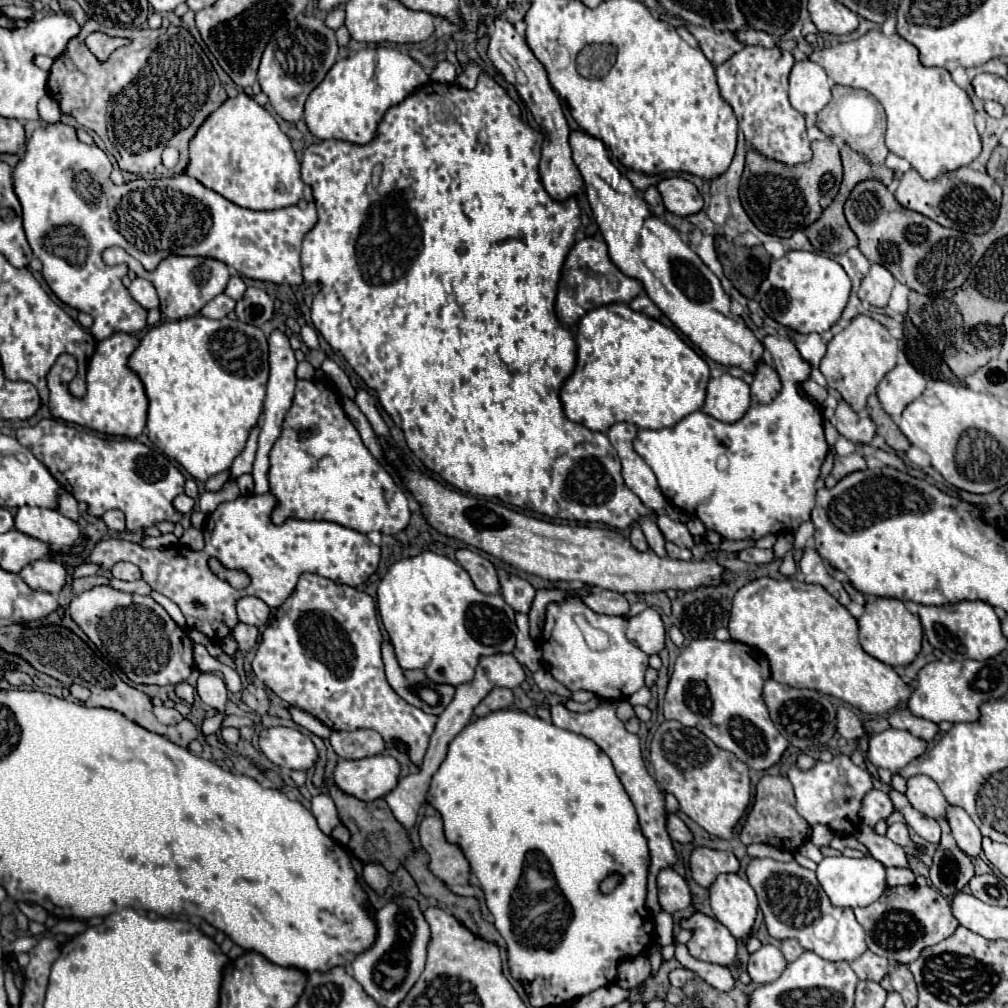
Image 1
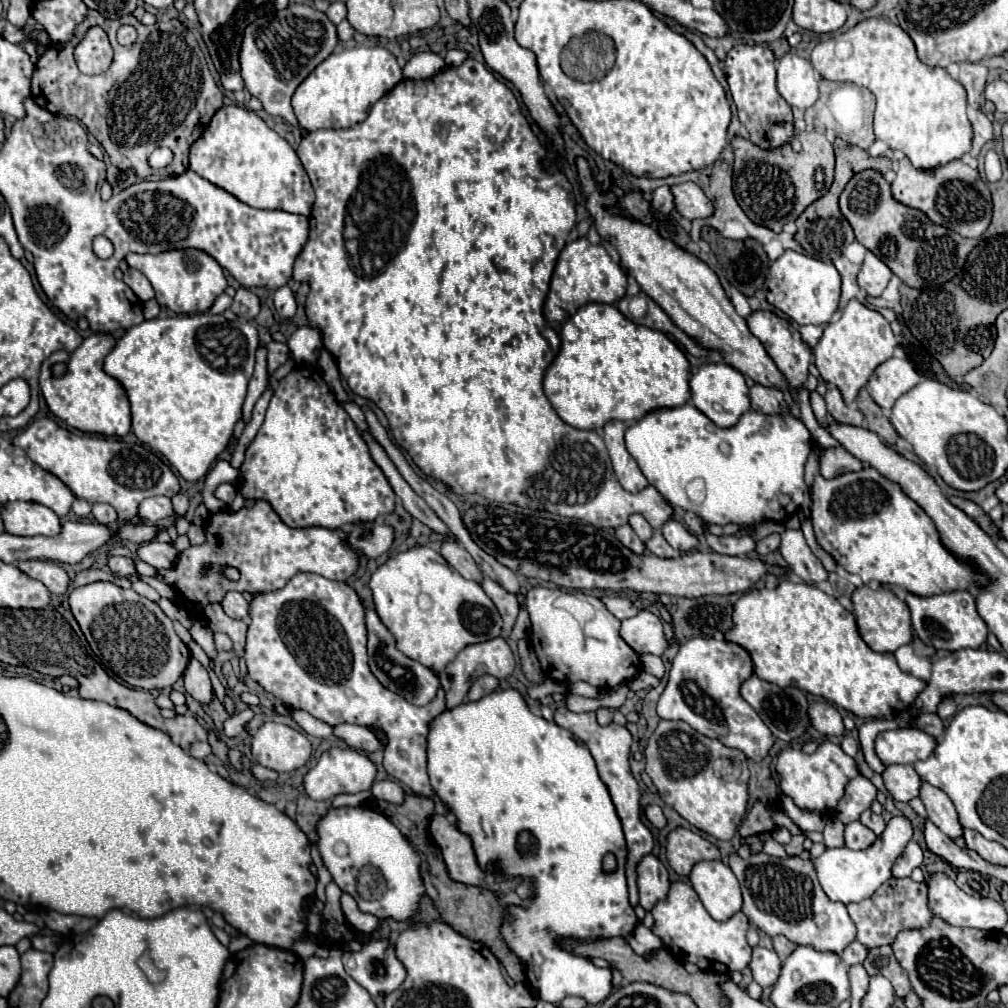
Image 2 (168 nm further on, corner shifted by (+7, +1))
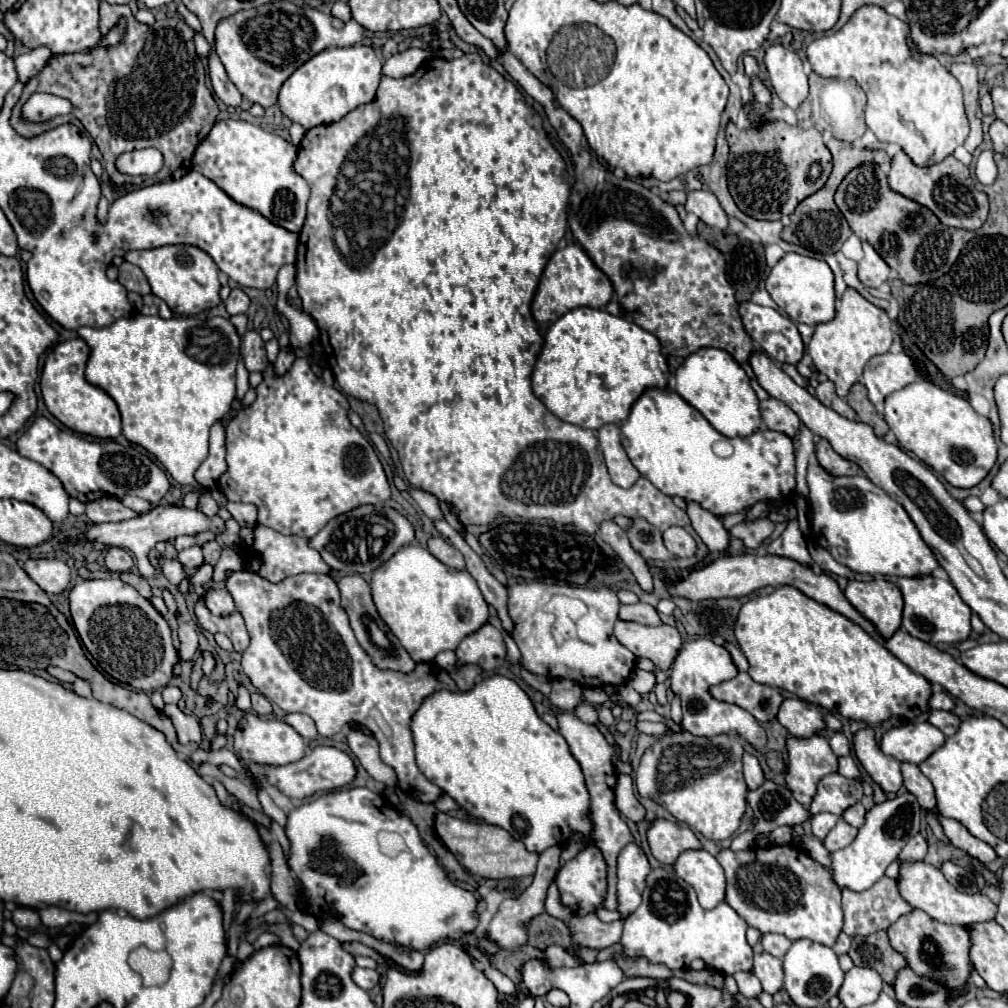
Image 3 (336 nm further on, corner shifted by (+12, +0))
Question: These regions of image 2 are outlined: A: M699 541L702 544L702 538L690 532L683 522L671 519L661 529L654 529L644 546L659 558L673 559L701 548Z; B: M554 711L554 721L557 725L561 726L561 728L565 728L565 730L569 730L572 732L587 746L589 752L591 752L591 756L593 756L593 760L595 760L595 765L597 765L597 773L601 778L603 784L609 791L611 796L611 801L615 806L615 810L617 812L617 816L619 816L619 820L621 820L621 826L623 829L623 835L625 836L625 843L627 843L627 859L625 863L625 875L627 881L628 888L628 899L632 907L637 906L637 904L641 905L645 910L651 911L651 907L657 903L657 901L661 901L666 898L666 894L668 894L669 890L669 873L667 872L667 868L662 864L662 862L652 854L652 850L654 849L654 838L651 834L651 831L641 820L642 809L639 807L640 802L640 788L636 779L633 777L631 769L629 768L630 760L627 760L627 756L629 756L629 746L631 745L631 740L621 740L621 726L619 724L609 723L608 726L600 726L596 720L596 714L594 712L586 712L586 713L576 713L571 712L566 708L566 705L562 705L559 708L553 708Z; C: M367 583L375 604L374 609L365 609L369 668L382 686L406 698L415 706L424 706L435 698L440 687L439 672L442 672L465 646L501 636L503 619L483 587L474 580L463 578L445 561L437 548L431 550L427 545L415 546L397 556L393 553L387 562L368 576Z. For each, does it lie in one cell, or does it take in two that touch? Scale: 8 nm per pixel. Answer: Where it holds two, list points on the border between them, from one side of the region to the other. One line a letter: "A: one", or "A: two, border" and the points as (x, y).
A: two, border (660, 529), (664, 539), (681, 553)
B: two, border (651, 854), (647, 853), (635, 867), (638, 903)
C: two, border (373, 609), (392, 634), (396, 647), (408, 657), (416, 659), (428, 667), (437, 675)

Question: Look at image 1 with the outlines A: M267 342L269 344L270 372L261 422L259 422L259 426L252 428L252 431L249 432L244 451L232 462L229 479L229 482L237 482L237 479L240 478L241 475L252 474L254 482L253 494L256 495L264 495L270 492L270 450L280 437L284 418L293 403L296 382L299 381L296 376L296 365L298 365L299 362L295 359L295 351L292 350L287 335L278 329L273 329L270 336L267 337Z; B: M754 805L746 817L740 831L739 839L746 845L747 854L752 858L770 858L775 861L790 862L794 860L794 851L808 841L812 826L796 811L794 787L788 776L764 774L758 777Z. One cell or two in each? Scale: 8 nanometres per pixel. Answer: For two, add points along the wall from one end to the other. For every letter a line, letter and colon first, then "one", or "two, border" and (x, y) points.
A: two, border (259, 426), (256, 450), (251, 473)
B: two, border (746, 846), (755, 842), (763, 842), (792, 853)

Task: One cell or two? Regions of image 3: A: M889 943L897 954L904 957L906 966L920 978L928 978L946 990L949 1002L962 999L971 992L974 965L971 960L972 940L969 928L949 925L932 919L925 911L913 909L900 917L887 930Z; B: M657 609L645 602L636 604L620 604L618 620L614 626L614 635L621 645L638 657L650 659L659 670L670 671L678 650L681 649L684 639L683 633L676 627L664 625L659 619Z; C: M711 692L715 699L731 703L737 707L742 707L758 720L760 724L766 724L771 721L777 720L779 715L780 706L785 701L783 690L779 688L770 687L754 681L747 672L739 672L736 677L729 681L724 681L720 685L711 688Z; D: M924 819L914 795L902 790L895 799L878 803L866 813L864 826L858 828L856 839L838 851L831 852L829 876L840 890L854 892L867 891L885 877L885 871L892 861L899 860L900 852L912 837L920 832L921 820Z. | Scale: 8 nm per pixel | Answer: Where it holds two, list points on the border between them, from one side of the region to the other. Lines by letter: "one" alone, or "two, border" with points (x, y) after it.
A: one
B: two, border (618, 619), (650, 625), (663, 624)
C: one
D: one

